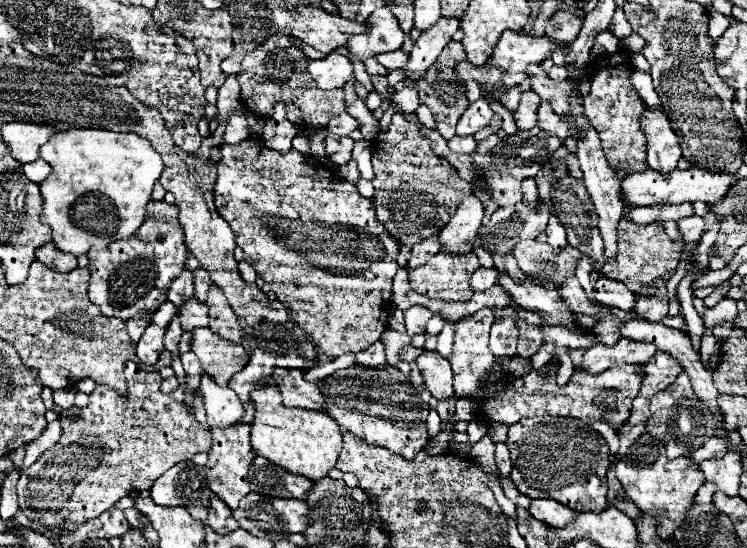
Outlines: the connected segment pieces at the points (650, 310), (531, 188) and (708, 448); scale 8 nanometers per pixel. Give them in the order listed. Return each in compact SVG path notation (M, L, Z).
M637 295L637 309L635 311L639 315L647 317L649 321L661 321L663 317L667 317L667 307L669 307L667 299Z
M531 177L523 179L521 191L523 191L523 203L531 203L531 205L537 203L537 185L535 185L535 179L531 179Z
M713 435L707 443L703 443L697 451L691 453L691 461L701 463L703 459L719 459L719 457L723 457L727 453L727 447L729 447L727 439Z

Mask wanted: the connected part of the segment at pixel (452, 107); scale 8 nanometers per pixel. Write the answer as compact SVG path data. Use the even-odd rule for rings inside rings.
M451 41L443 51L441 55L437 57L437 61L427 69L425 73L425 79L417 81L417 89L419 89L419 99L423 105L427 105L435 117L435 123L437 123L437 131L441 133L443 139L453 139L455 137L455 125L459 121L459 117L463 115L463 111L469 107L469 101L467 101L467 95L465 95L465 87L463 87L463 81L459 81L459 77L455 75L453 67L465 59L465 51L461 47L461 43L457 41Z

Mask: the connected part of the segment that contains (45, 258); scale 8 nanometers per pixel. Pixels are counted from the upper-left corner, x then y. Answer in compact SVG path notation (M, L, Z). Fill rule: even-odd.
M45 243L43 247L39 247L37 259L59 273L67 273L67 271L73 271L77 267L77 257L71 253L59 251L53 243Z

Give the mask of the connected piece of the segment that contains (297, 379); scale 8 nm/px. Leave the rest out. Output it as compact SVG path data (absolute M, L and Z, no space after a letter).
M299 369L277 371L273 377L277 379L277 385L279 385L281 395L283 395L283 403L287 407L313 409L313 411L321 411L321 413L327 411L321 389L315 383L305 381L303 373Z

